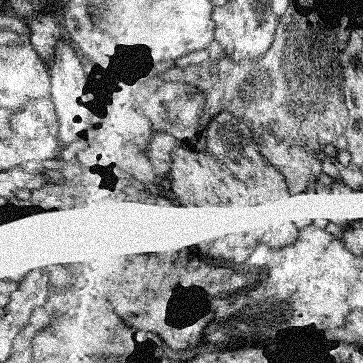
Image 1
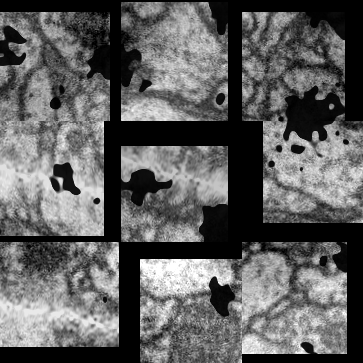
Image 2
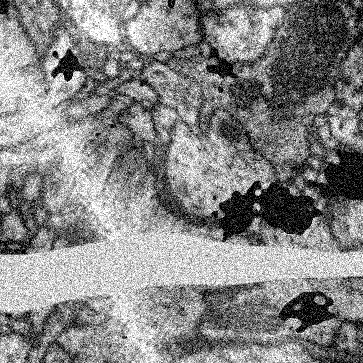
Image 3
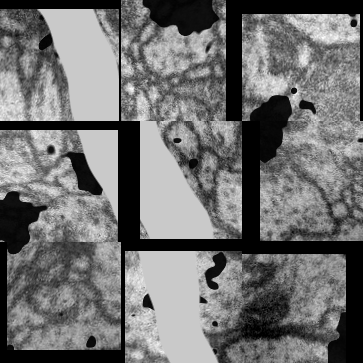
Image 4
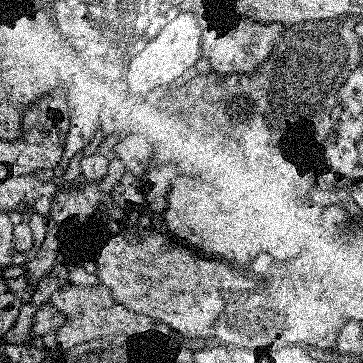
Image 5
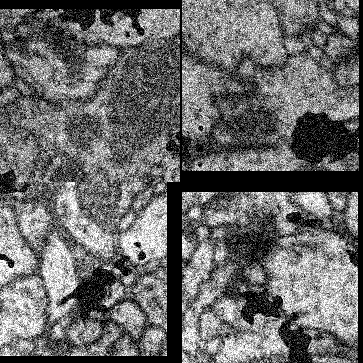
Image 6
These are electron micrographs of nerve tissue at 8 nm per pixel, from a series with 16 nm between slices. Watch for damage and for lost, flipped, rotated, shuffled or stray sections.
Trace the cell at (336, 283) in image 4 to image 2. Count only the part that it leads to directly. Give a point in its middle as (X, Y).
(177, 59)

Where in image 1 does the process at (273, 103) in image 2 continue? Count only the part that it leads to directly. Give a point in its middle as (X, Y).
(46, 345)

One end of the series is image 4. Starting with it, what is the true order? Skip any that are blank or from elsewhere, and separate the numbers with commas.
4, 1, 6, 3, 5, 2

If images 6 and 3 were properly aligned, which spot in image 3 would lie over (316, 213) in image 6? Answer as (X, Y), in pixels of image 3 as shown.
(142, 134)

